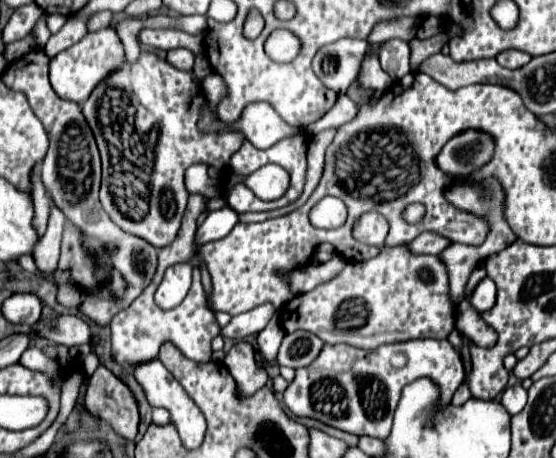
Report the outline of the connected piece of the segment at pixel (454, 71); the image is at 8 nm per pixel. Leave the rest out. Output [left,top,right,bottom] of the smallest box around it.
[420,54,484,90]

